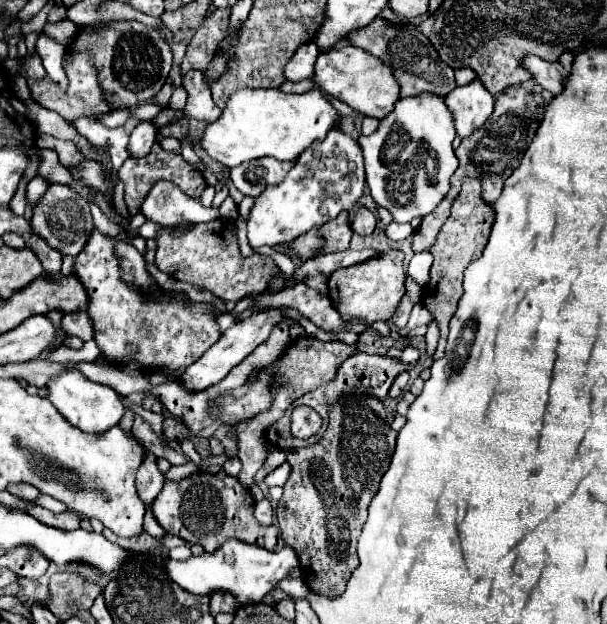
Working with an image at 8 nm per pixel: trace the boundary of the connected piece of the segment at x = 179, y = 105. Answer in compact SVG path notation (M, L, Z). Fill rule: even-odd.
M177 87L177 89L173 91L173 97L171 97L171 101L169 101L169 109L183 111L183 107L185 107L185 99L187 99L187 93L185 93L185 89L183 89L183 87Z

